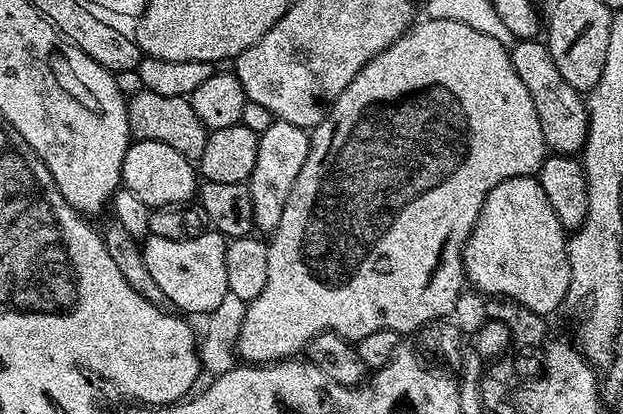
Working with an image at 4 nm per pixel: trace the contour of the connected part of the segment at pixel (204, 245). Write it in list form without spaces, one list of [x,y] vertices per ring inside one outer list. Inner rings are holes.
[[[205,232],[190,240],[162,240],[149,236],[142,242],[145,266],[169,303],[185,315],[207,316],[228,294],[226,284],[226,239],[223,234]]]

